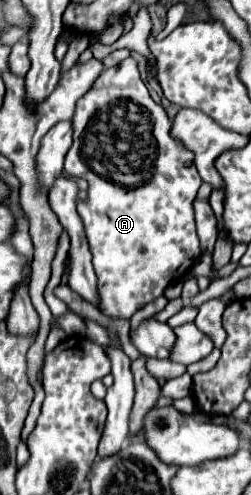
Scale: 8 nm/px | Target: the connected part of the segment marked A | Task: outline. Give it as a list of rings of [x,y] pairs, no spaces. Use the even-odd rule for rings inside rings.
[[[126,58],[114,68],[104,70],[88,94],[76,104],[74,142],[66,154],[66,172],[88,180],[88,200],[78,204],[90,252],[94,256],[94,270],[98,274],[100,306],[106,316],[132,318],[134,312],[164,294],[164,288],[184,278],[186,268],[200,258],[200,244],[192,202],[202,184],[194,166],[194,154],[170,138],[170,118],[164,108],[156,104],[140,78],[134,58]],[[120,100],[132,100],[140,108],[112,108]]]

